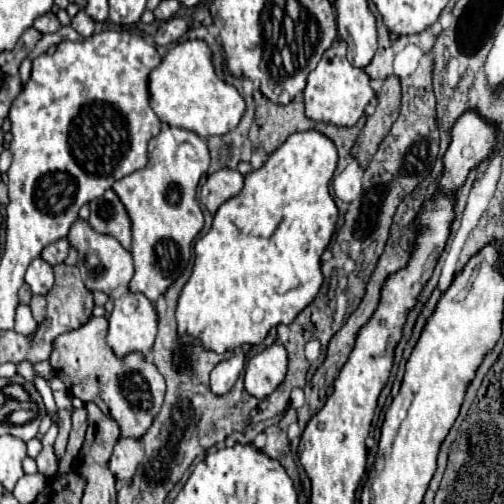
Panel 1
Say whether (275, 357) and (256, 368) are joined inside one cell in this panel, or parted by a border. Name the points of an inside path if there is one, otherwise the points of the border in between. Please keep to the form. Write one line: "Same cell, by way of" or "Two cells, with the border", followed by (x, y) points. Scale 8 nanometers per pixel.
Same cell, by way of (267, 364)

